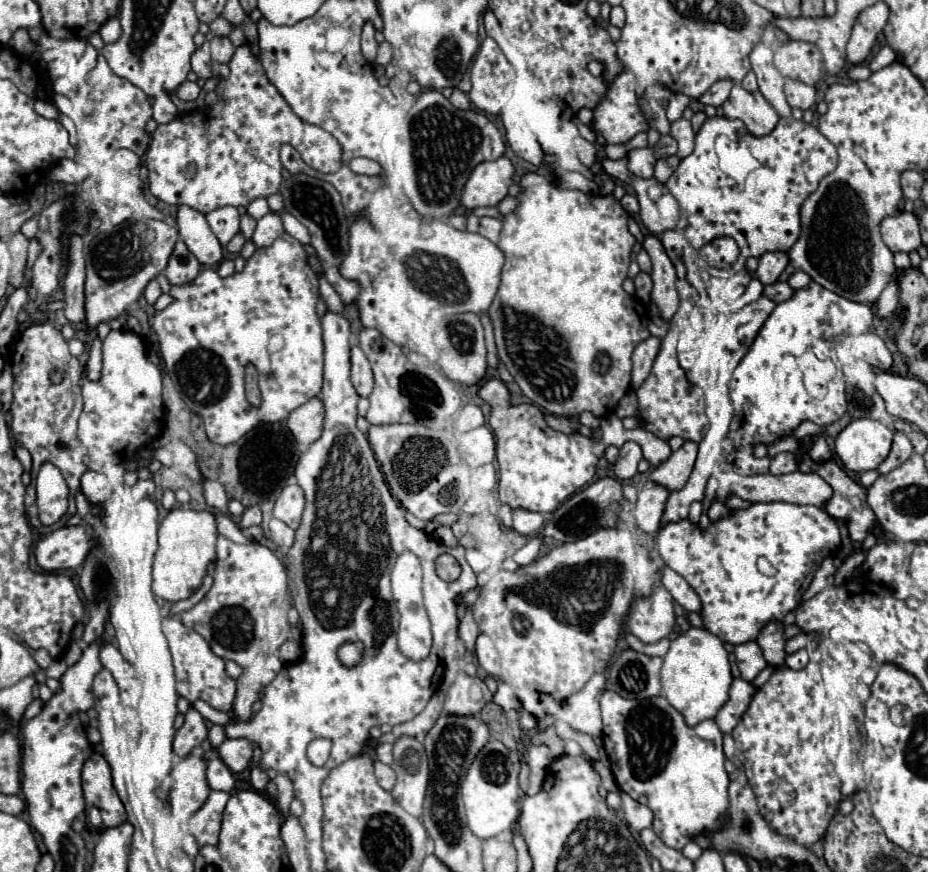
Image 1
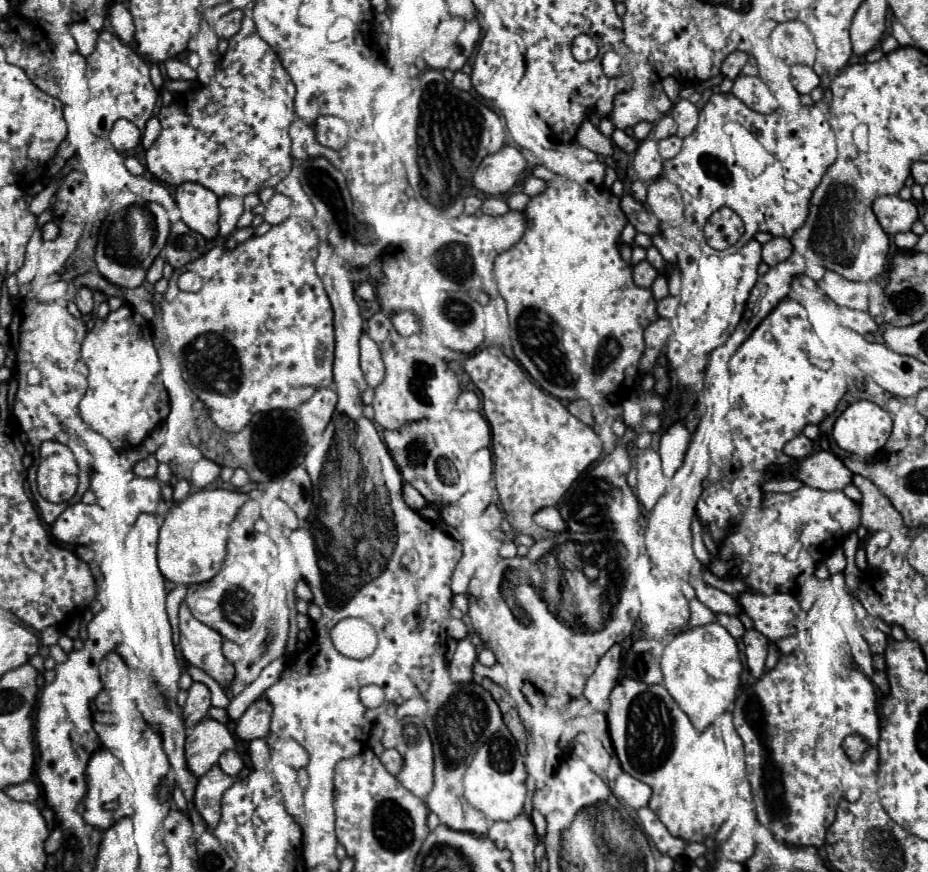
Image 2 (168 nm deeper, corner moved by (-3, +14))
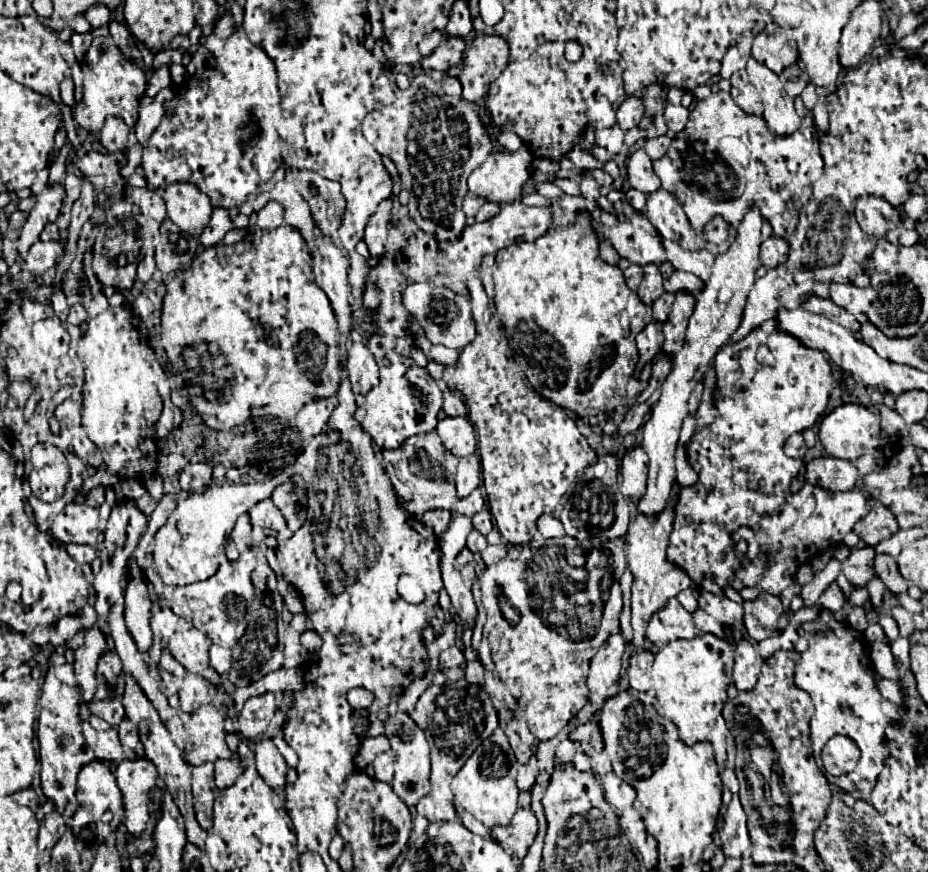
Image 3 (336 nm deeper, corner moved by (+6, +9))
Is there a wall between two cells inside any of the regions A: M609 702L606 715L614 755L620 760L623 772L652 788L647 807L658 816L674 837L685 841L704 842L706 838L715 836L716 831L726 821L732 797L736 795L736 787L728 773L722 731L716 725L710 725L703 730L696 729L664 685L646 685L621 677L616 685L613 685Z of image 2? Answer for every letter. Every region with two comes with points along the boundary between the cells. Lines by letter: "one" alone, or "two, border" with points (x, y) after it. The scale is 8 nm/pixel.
A: one

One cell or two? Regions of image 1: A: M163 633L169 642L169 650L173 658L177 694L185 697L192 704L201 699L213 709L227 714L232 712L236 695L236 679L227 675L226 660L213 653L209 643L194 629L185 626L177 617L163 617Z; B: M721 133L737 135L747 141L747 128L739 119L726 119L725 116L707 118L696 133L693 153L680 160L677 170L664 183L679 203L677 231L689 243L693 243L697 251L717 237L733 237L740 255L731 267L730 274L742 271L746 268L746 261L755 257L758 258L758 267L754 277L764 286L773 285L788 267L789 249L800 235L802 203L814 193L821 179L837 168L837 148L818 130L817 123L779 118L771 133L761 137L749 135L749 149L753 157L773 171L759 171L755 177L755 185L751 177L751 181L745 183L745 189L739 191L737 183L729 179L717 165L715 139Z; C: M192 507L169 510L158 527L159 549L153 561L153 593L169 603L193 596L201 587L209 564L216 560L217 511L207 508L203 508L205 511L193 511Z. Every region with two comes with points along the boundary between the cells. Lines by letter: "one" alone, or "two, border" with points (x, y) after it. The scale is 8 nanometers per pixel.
A: one
B: two, border (787, 252), (773, 250), (757, 257)
C: one

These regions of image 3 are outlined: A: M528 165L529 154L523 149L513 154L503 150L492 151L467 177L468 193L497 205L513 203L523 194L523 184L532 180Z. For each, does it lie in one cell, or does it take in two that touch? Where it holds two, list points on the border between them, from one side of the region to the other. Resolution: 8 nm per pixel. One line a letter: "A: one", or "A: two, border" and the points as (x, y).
A: one

